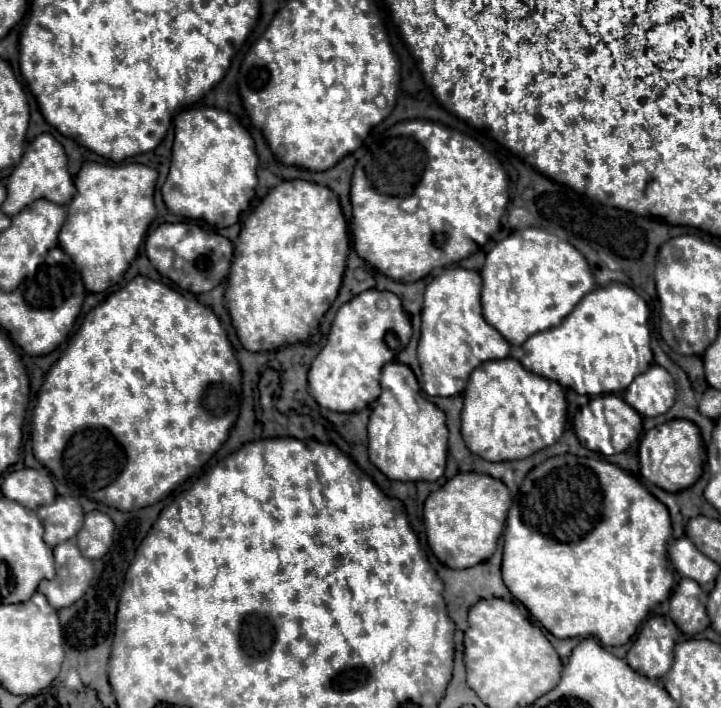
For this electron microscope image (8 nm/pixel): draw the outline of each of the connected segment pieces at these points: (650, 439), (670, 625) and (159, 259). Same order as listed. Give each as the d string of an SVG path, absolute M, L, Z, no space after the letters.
M672 419L644 433L640 441L640 475L664 491L676 493L696 483L702 473L700 429L688 419Z
M669 617L649 618L626 655L628 665L648 679L664 677L674 661L672 647L676 644L677 633L678 629Z
M162 223L148 235L146 255L160 275L174 281L180 289L198 295L214 289L228 275L232 243L218 233L200 229L196 223Z

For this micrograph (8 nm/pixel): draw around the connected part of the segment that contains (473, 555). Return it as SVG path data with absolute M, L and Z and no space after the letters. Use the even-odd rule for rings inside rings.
M458 473L444 487L430 493L424 503L424 525L428 545L450 569L474 567L492 557L510 509L506 485L482 473Z

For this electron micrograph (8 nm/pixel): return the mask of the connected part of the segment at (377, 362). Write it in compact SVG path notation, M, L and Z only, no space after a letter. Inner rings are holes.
M368 289L356 297L352 297L348 303L344 303L330 329L330 337L326 341L326 347L320 351L320 355L312 361L312 367L308 371L308 391L310 395L326 409L332 411L360 411L366 405L370 405L380 393L380 369L388 363L394 361L396 355L408 345L412 337L412 325L410 317L402 309L400 299L390 293L390 291L378 291L378 289Z

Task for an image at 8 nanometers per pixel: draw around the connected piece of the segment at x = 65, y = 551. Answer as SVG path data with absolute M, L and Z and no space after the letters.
M68 539L54 547L56 577L52 581L42 581L38 591L46 595L54 609L74 605L90 587L94 577L94 565L86 559L76 545L76 539Z

